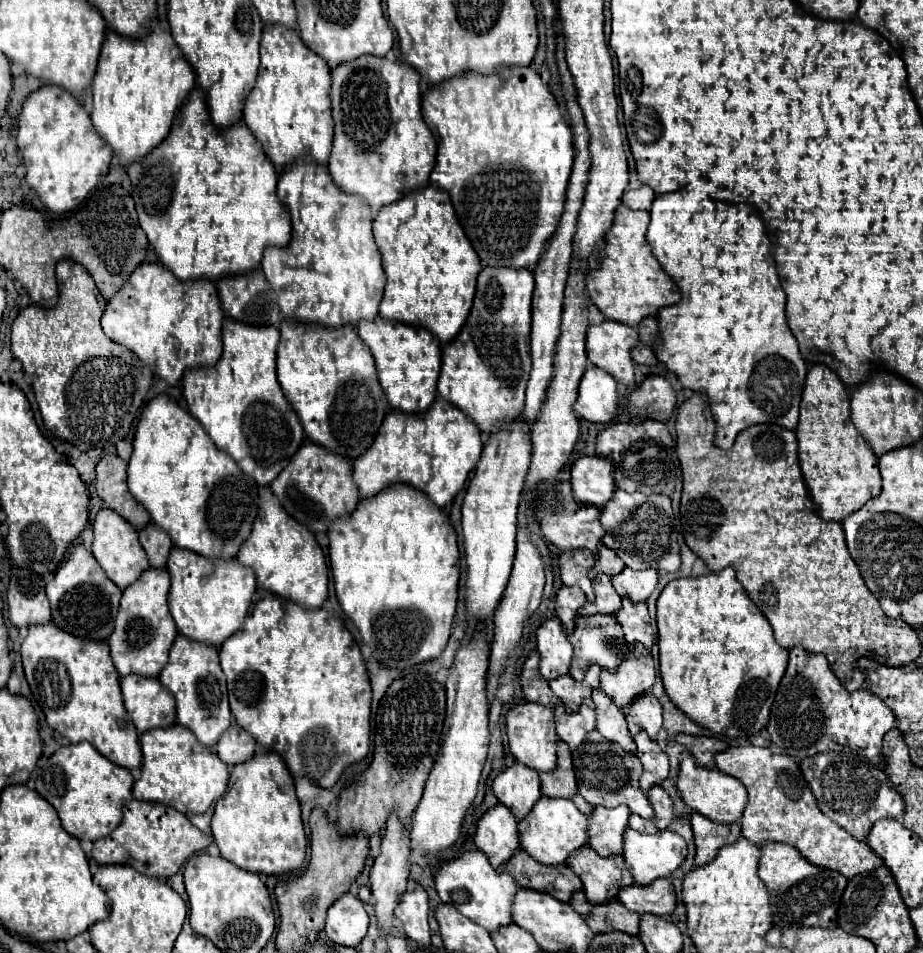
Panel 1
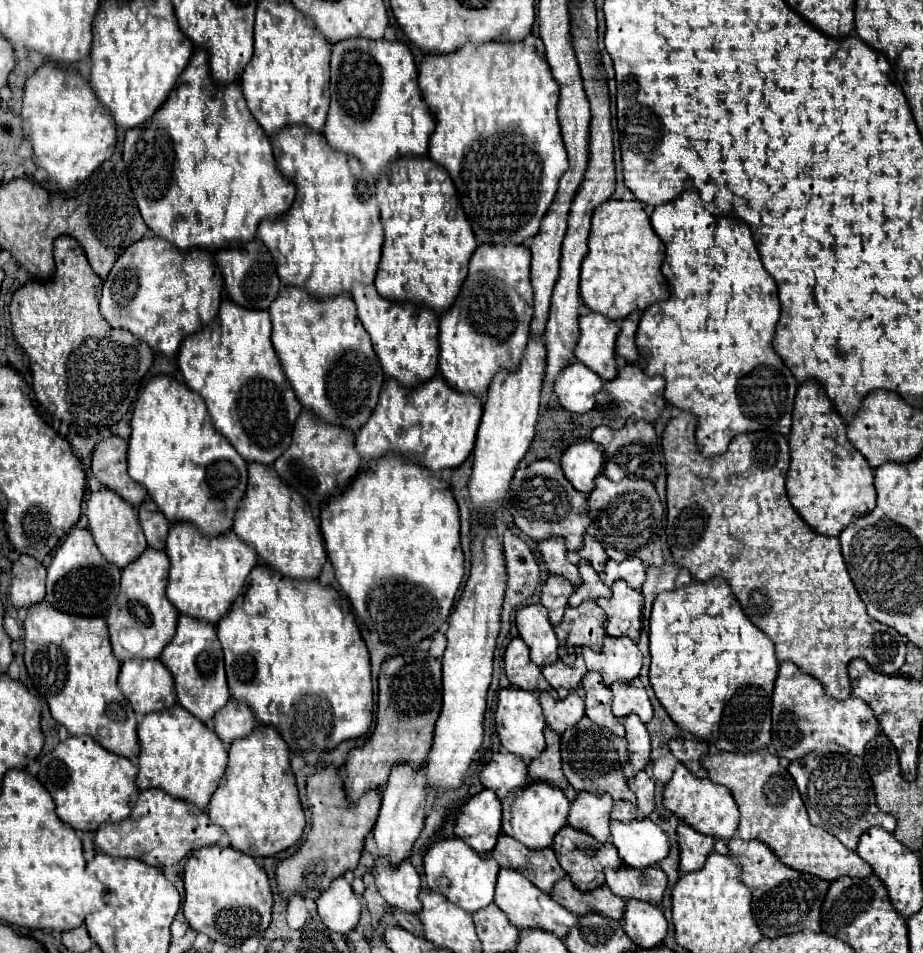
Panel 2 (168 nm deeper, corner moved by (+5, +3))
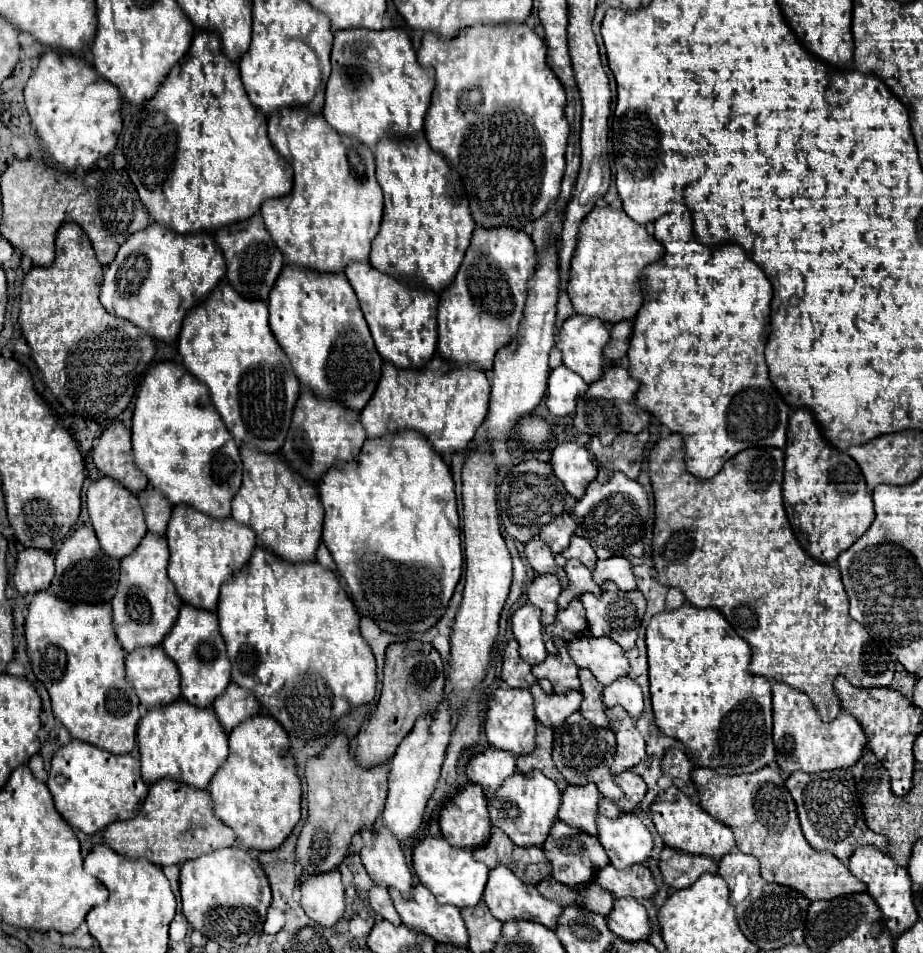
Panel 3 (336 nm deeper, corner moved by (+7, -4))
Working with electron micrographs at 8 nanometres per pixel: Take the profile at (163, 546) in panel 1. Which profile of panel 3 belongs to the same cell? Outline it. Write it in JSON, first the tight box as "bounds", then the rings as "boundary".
{"bounds":[138,486,172,536],"boundary":[[[150,486],[144,488],[138,494],[138,500],[140,500],[140,506],[144,510],[148,530],[154,532],[154,534],[164,536],[168,520],[170,520],[170,514],[172,514],[172,504],[160,492],[154,492]]]}

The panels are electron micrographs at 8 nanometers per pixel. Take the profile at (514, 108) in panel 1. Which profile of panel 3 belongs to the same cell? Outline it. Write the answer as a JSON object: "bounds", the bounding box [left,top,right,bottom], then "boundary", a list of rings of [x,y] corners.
{"bounds":[418,22,570,228],"boundary":[[[526,22],[522,24],[474,24],[474,28],[466,28],[466,32],[460,32],[454,36],[454,40],[442,40],[442,36],[434,36],[432,32],[426,32],[422,38],[422,46],[418,50],[418,62],[422,66],[430,66],[436,70],[436,86],[432,92],[432,102],[424,118],[424,132],[430,142],[430,146],[444,154],[444,158],[458,170],[460,178],[464,180],[464,188],[470,198],[470,210],[476,220],[476,226],[512,226],[512,228],[526,228],[530,222],[538,220],[542,214],[546,214],[550,202],[554,202],[560,194],[560,182],[564,176],[564,152],[568,146],[570,126],[564,114],[566,106],[566,94],[562,88],[562,82],[554,76],[552,68],[546,62],[546,42],[530,28]]]}

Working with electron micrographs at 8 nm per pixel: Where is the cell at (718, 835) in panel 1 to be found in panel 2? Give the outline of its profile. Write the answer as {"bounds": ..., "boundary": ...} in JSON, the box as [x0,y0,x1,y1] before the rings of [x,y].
{"bounds":[678,821,728,873],"boundary":[[[684,821],[678,825],[678,843],[680,843],[680,871],[684,873],[702,869],[706,857],[712,851],[728,853],[726,839],[704,835]]]}

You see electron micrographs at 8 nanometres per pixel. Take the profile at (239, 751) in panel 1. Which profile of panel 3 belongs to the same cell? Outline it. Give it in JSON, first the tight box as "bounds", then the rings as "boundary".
{"bounds":[214,684,260,732],"boundary":[[[230,684],[218,700],[214,700],[214,712],[220,718],[226,732],[232,732],[242,720],[260,712],[260,704],[252,692],[246,688],[238,688],[238,684]]]}

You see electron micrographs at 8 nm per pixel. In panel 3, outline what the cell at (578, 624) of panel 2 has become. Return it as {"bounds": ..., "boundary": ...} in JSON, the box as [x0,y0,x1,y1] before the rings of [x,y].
{"bounds":[544,600,586,654],"boundary":[[[572,600],[568,608],[560,610],[556,616],[556,622],[544,628],[544,644],[546,650],[550,654],[556,652],[556,646],[552,642],[554,636],[564,636],[568,640],[568,636],[576,636],[576,634],[584,634],[586,630],[586,616],[584,616],[584,608],[580,600]]]}

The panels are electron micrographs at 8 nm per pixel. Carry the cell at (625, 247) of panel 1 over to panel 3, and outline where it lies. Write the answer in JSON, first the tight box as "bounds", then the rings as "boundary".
{"bounds":[568,208,664,324],"boundary":[[[594,208],[580,224],[578,248],[572,256],[568,278],[568,296],[576,314],[596,316],[606,324],[630,320],[642,306],[638,276],[642,270],[664,256],[662,244],[652,238],[644,226],[638,226],[624,210]]]}

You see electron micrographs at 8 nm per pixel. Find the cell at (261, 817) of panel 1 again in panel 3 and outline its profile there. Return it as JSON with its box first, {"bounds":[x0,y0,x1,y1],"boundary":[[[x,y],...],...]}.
{"bounds":[208,712,302,850],"boundary":[[[260,712],[258,716],[252,716],[252,720],[246,720],[246,724],[234,728],[228,740],[228,760],[222,764],[222,770],[212,776],[212,782],[208,786],[214,800],[214,812],[224,824],[228,824],[236,832],[238,842],[244,842],[248,848],[254,850],[274,850],[288,838],[288,834],[300,820],[302,784],[296,772],[296,760],[290,752],[288,734],[270,714]]]}

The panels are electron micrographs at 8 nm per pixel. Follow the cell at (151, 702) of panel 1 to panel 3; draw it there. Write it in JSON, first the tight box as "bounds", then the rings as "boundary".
{"bounds":[126,648,180,710],"boundary":[[[136,648],[136,652],[130,652],[126,656],[126,674],[132,686],[136,688],[136,694],[140,698],[140,704],[144,704],[148,710],[158,704],[170,704],[180,698],[178,692],[178,668],[174,668],[174,662],[162,652],[162,648]]]}

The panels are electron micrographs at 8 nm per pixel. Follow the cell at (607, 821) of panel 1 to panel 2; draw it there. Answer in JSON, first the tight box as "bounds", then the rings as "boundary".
{"bounds":[568,793,614,843],"boundary":[[[578,793],[576,801],[570,807],[568,825],[576,827],[576,831],[590,833],[596,841],[606,843],[610,839],[610,811],[614,799],[608,795],[592,795],[592,793]]]}

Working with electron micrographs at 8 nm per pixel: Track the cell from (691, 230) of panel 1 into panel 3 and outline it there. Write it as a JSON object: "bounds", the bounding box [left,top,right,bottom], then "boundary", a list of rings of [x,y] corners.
{"bounds":[628,212,790,480],"boundary":[[[688,212],[658,218],[654,238],[664,246],[666,254],[662,260],[650,264],[638,278],[638,284],[644,288],[644,304],[634,320],[628,372],[640,382],[636,392],[638,408],[650,412],[660,424],[668,426],[670,432],[682,436],[686,470],[698,480],[708,480],[726,460],[746,448],[784,448],[786,444],[790,406],[770,382],[764,362],[764,346],[770,334],[772,286],[738,244],[714,248],[698,244]]]}

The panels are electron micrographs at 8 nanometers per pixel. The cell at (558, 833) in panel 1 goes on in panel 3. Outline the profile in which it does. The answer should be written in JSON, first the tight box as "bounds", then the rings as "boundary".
{"bounds":[486,772,562,846],"boundary":[[[514,772],[514,776],[510,776],[510,780],[506,780],[502,788],[498,788],[498,792],[494,792],[494,796],[486,796],[492,826],[500,828],[518,846],[544,844],[556,820],[560,798],[562,794],[556,788],[556,784],[550,778],[546,778],[542,772],[528,772],[528,774]]]}

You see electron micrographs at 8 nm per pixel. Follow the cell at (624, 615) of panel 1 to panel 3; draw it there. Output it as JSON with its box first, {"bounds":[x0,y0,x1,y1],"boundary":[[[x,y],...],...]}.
{"bounds":[580,580,646,650],"boundary":[[[606,580],[602,584],[602,596],[592,596],[592,594],[582,594],[580,596],[584,608],[586,608],[586,620],[588,620],[588,632],[592,636],[606,636],[614,640],[616,644],[622,646],[622,650],[632,650],[638,638],[638,630],[642,624],[642,616],[646,610],[646,598],[642,596],[640,590],[630,590],[622,592],[614,582]]]}

